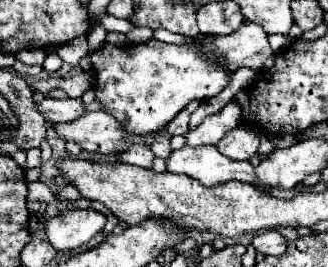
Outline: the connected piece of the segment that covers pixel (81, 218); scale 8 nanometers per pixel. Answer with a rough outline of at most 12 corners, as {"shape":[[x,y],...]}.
{"shape":[[65,210],[45,224],[57,250],[73,250],[103,232],[107,216]]}

